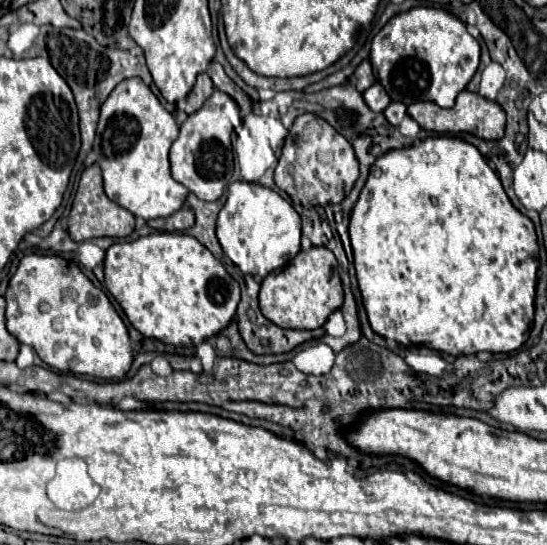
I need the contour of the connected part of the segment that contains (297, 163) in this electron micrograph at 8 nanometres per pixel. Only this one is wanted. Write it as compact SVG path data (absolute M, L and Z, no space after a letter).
M303 113L295 119L293 127L289 129L289 137L285 139L279 165L275 169L275 185L285 191L293 203L301 203L303 207L327 207L331 201L333 205L341 203L353 189L355 181L359 179L359 161L351 147L351 143L335 129L331 127L323 117L315 113Z

